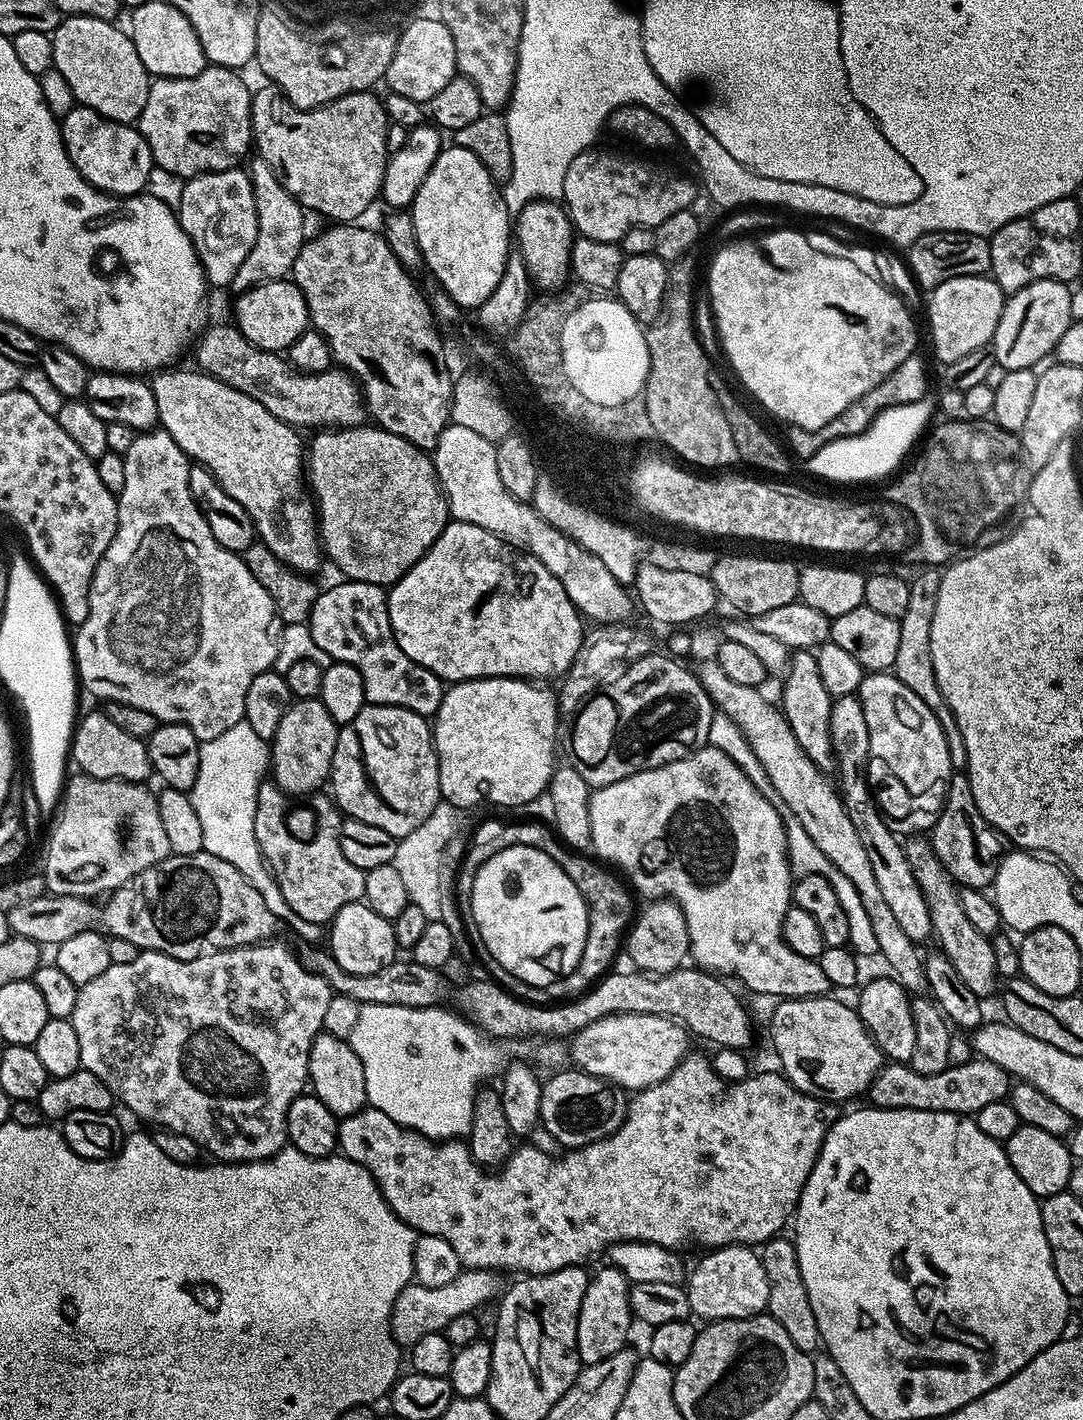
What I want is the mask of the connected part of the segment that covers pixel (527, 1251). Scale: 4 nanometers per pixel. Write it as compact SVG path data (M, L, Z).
M689 1054L680 1061L675 1070L662 1082L649 1088L639 1089L636 1096L627 1101L628 1112L624 1121L614 1135L588 1144L584 1148L574 1148L565 1151L564 1157L551 1156L540 1148L517 1147L511 1153L499 1170L485 1170L472 1157L467 1143L453 1138L443 1142L428 1139L421 1132L413 1132L411 1128L404 1128L394 1118L382 1114L382 1110L365 1106L359 1112L343 1117L336 1126L336 1143L339 1151L355 1164L361 1164L371 1176L376 1179L376 1185L384 1195L394 1215L406 1222L417 1233L425 1236L441 1236L454 1246L454 1254L458 1254L461 1265L465 1269L486 1268L501 1270L509 1268L516 1274L529 1276L545 1276L563 1268L575 1268L587 1265L591 1256L605 1251L608 1245L616 1244L619 1240L645 1240L671 1250L679 1249L679 1244L710 1244L708 1246L747 1245L760 1246L765 1240L773 1239L776 1232L784 1223L789 1223L790 1217L796 1211L801 1190L812 1173L817 1158L820 1156L821 1146L828 1135L828 1129L837 1119L838 1111L826 1104L823 1099L809 1096L793 1087L783 1073L773 1072L753 1073L738 1083L730 1084L721 1080L718 1073L712 1068L711 1059L707 1055L695 1056Z

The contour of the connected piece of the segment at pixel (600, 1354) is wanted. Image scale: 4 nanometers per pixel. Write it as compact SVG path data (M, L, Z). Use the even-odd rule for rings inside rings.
M603 1266L591 1273L588 1289L582 1298L582 1310L578 1314L578 1354L581 1365L602 1362L629 1343L628 1331L634 1325L632 1308L628 1304L630 1281L617 1268Z

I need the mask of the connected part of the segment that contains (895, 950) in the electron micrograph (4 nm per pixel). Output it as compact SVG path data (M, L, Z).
M708 658L698 667L700 685L708 691L708 697L713 705L719 708L723 715L740 728L745 740L752 746L756 761L760 763L761 773L772 783L774 791L780 795L779 803L792 811L791 819L806 830L810 842L826 854L833 869L850 878L854 890L862 898L862 906L866 906L866 914L870 914L870 926L874 926L874 938L878 938L878 953L888 963L887 971L909 994L924 994L928 992L928 979L924 969L924 956L919 952L917 941L906 938L902 934L902 926L898 926L890 906L886 906L886 898L882 898L882 889L874 879L874 870L870 867L870 858L866 858L866 846L862 846L862 838L858 838L858 830L854 830L854 822L844 813L837 791L828 785L823 771L816 767L802 746L798 746L798 738L788 725L783 711L776 708L763 696L760 688L738 686L738 682L730 682L715 658Z

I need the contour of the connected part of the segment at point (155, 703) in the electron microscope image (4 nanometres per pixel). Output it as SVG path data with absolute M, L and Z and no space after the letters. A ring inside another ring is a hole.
M149 430L139 433L134 438L134 446L123 453L126 466L126 486L118 494L118 526L106 554L98 562L96 573L90 586L88 601L90 610L88 615L79 621L80 629L74 632L75 669L79 683L88 692L93 692L103 702L138 706L138 710L146 710L146 714L154 714L157 722L165 724L181 724L190 730L200 741L218 738L218 734L226 734L230 726L244 720L246 710L246 690L250 690L250 682L258 678L258 674L269 671L276 664L276 649L278 647L278 613L276 603L262 590L262 582L250 574L243 555L226 550L210 534L210 526L206 518L200 513L190 492L188 471L190 461L184 451L170 438L170 434L163 430Z

